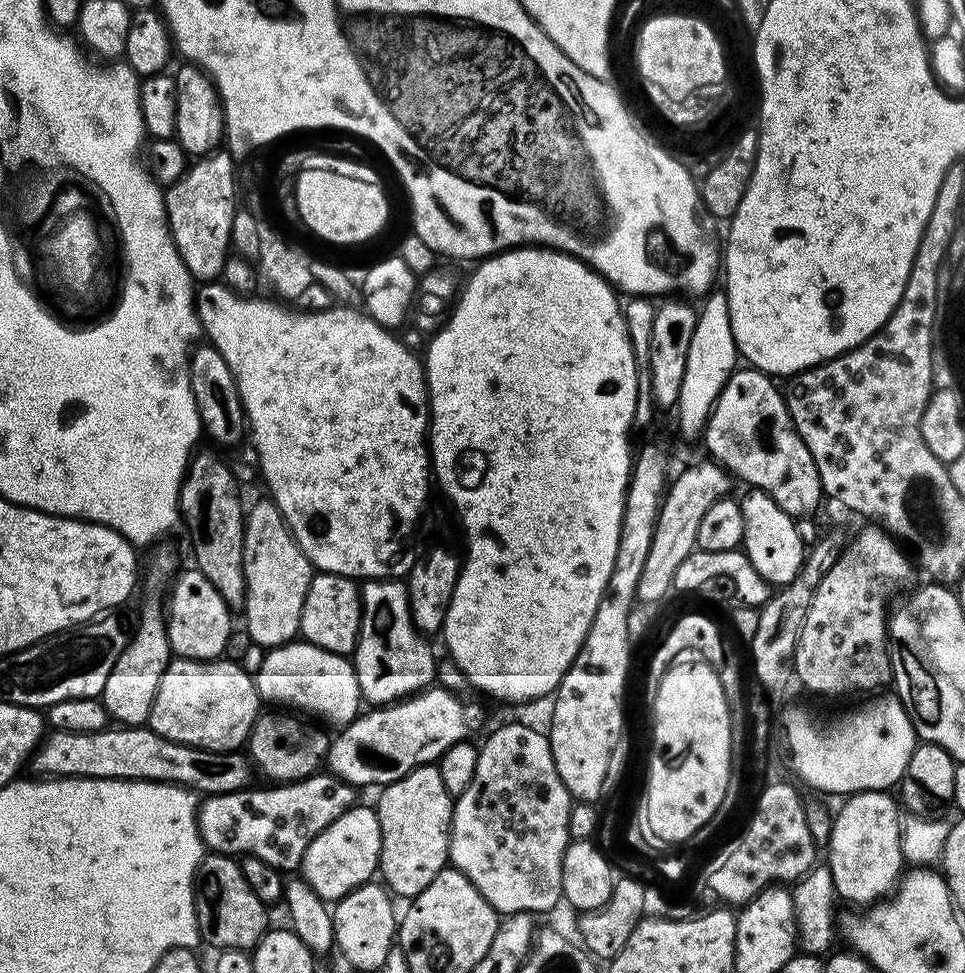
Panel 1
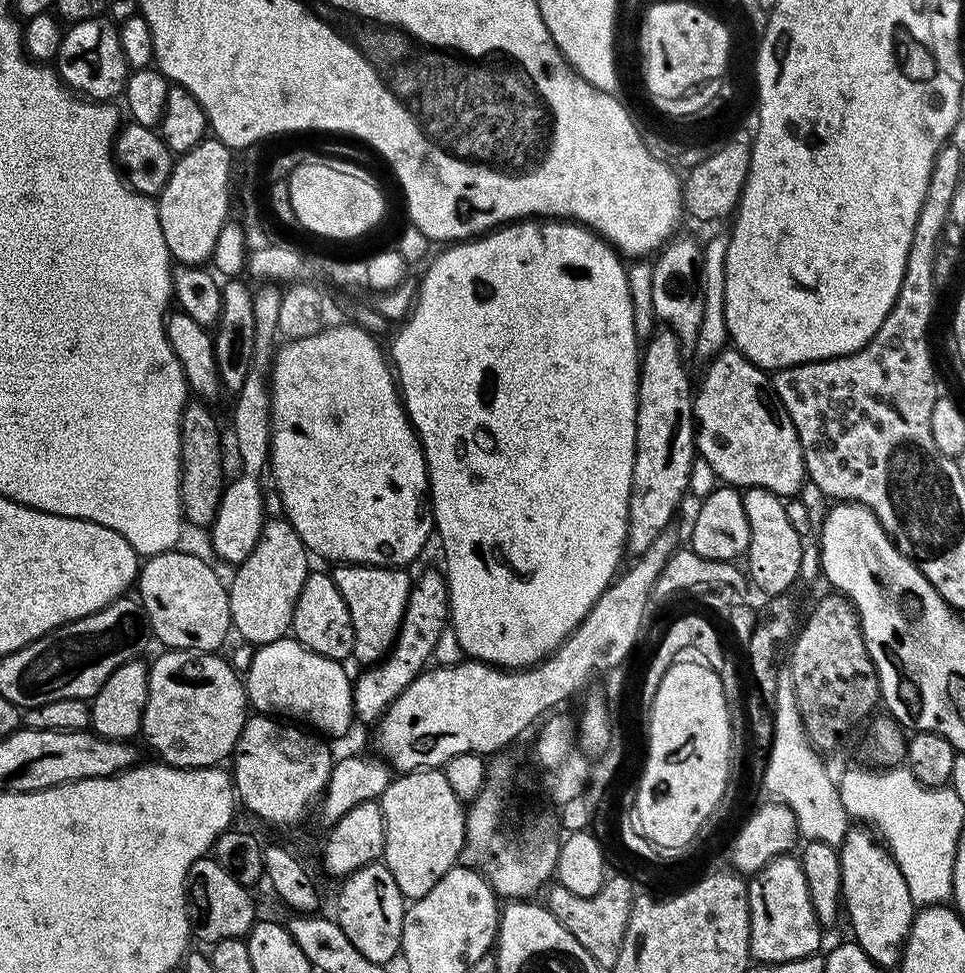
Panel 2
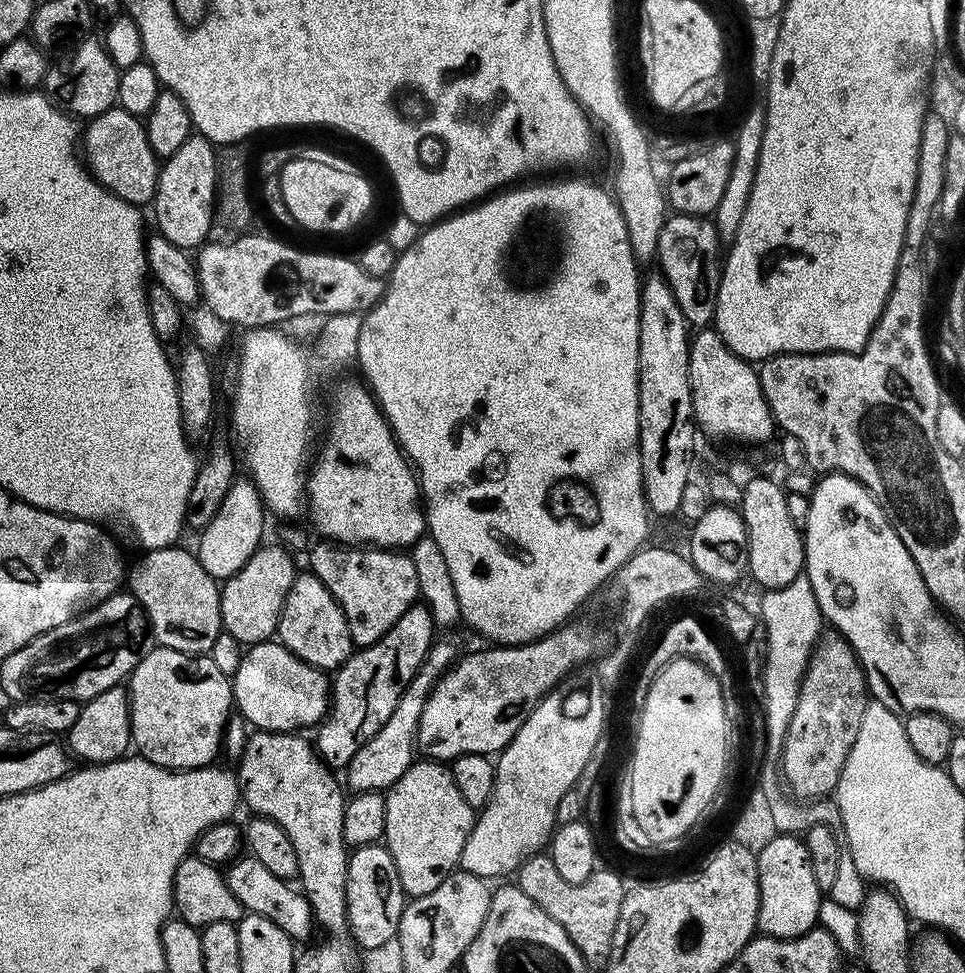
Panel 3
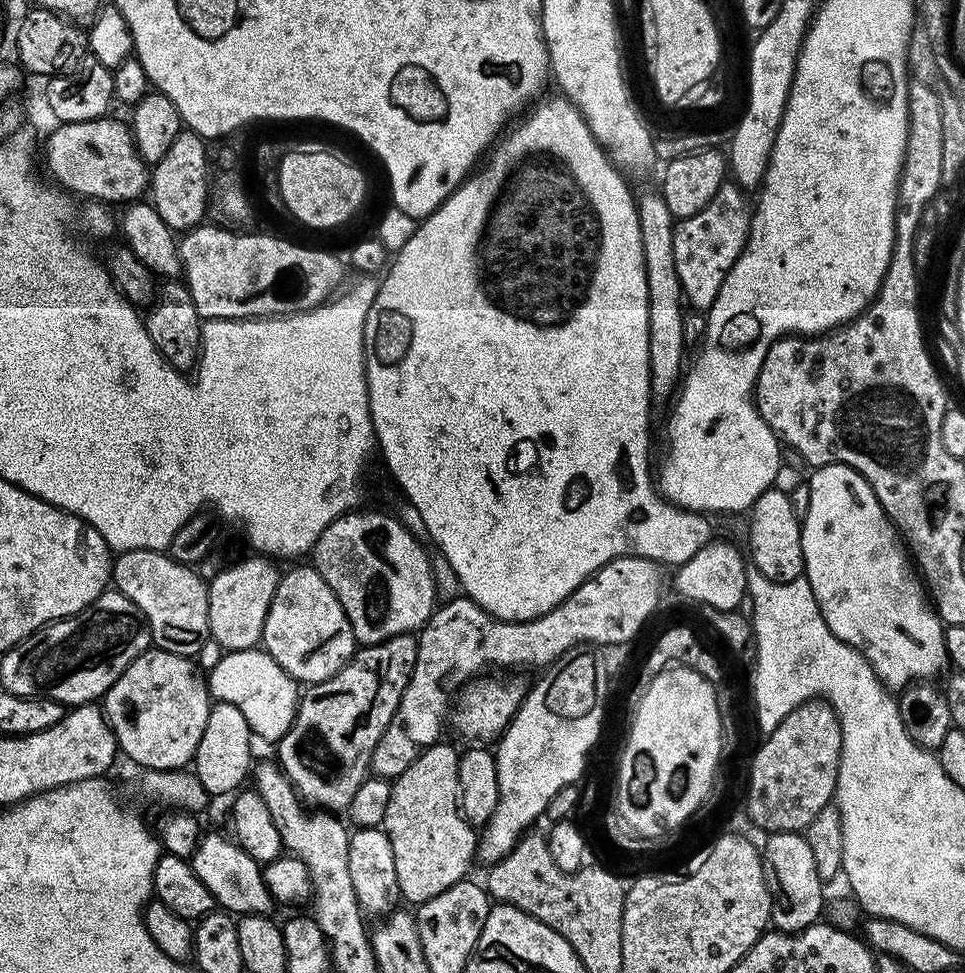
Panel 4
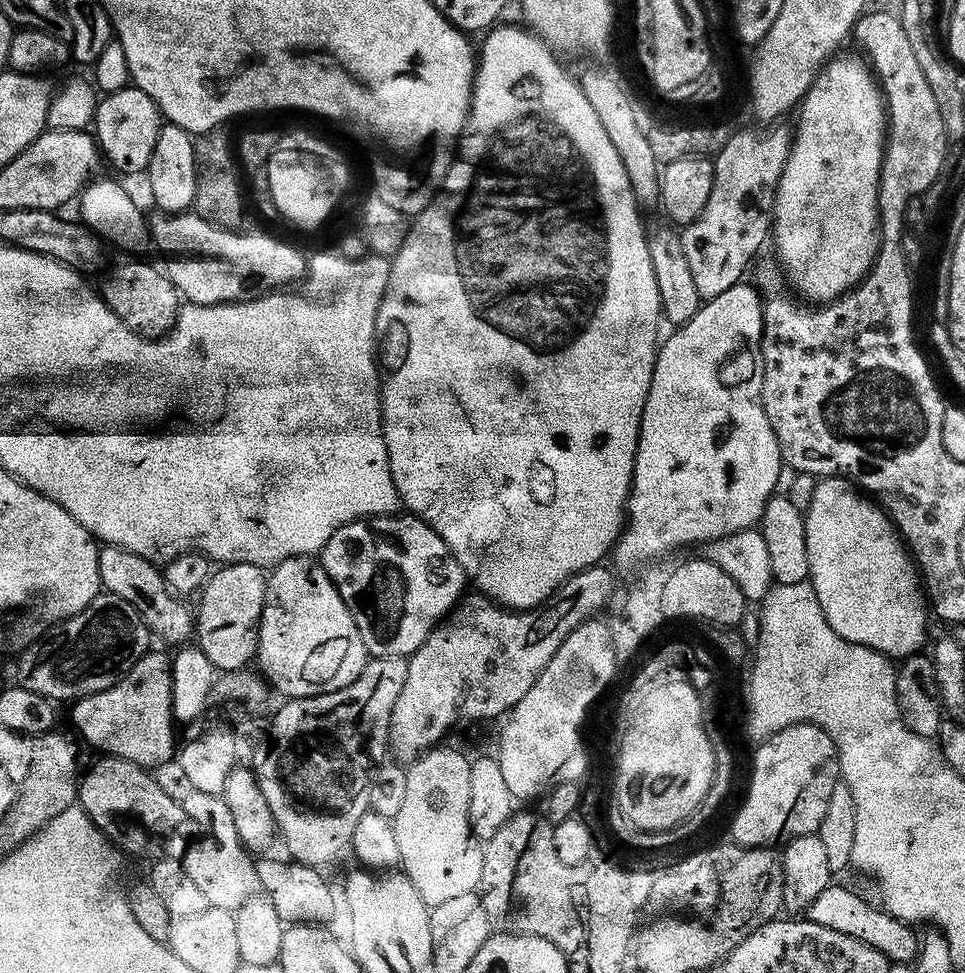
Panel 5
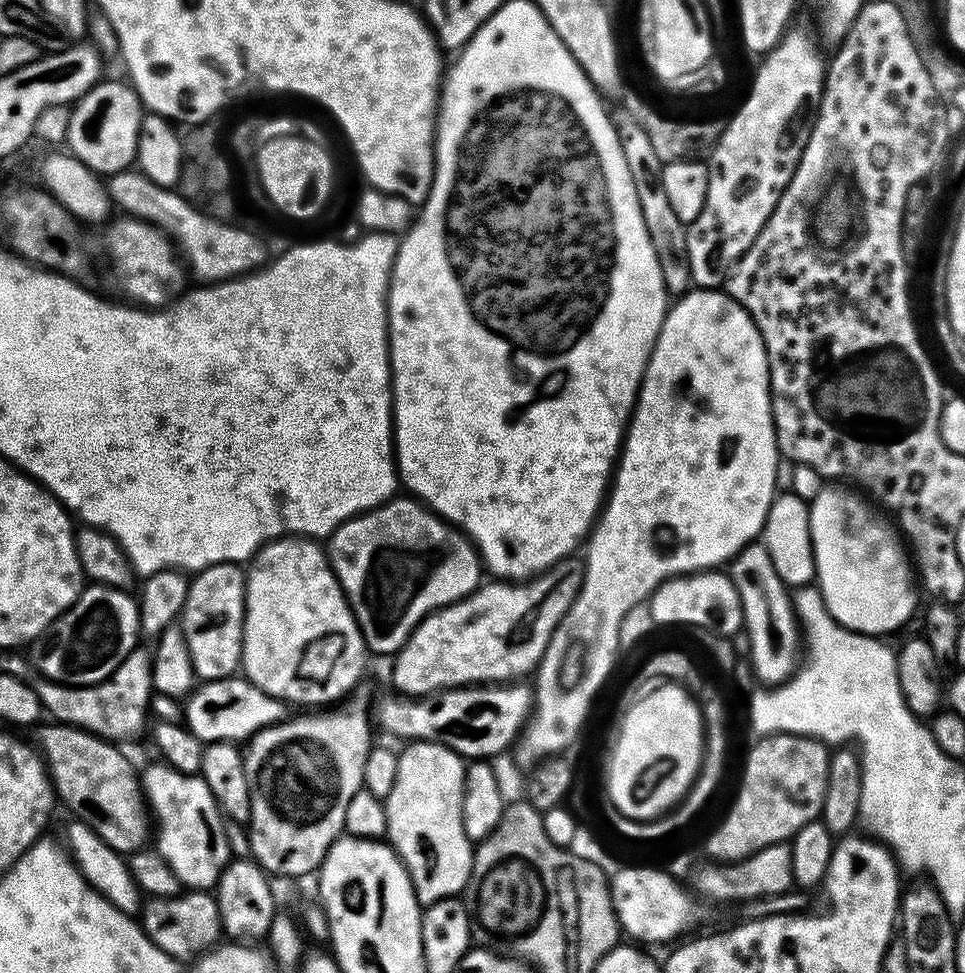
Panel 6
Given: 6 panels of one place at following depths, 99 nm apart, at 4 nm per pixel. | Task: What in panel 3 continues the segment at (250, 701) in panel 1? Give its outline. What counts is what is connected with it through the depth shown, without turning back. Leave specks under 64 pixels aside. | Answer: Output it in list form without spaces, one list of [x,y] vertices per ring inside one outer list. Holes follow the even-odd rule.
[[[159,644],[149,649],[148,655],[130,675],[128,703],[132,740],[135,749],[139,750],[137,753],[151,764],[172,771],[209,767],[215,761],[218,752],[221,753],[225,728],[234,708],[231,679],[216,666],[211,655],[186,654]]]

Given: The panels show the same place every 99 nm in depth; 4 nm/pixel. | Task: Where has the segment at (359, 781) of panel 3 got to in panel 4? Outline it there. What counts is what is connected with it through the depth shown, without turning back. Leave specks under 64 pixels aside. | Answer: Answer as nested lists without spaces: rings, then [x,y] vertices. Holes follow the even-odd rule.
[[[467,598],[449,599],[447,602],[441,603],[439,607],[433,611],[432,617],[428,620],[428,623],[420,629],[418,641],[417,661],[414,662],[414,670],[412,677],[409,680],[409,685],[406,686],[406,690],[402,694],[401,700],[398,702],[396,713],[394,713],[393,717],[390,719],[390,724],[386,727],[385,733],[382,734],[382,738],[373,752],[371,771],[375,773],[375,775],[390,781],[395,781],[396,777],[405,772],[405,770],[407,770],[411,764],[424,753],[425,748],[429,748],[431,744],[437,743],[437,741],[441,739],[440,731],[443,730],[444,724],[446,728],[446,721],[450,716],[450,705],[453,703],[454,697],[468,681],[477,679],[477,677],[487,673],[489,670],[496,670],[492,668],[504,668],[500,670],[524,670],[520,668],[541,667],[540,669],[543,669],[545,666],[553,665],[560,656],[571,650],[571,646],[568,645],[568,640],[560,640],[560,612],[557,612],[556,609],[550,610],[544,616],[539,616],[536,620],[499,620],[490,615],[486,610],[479,608],[473,600]]]

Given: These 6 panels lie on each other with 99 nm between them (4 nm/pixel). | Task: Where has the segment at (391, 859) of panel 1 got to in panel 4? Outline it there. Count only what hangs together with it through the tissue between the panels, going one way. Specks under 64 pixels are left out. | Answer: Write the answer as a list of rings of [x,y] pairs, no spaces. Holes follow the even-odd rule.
[[[445,742],[431,744],[425,748],[424,753],[418,757],[411,766],[394,781],[394,811],[384,813],[382,828],[392,838],[398,837],[401,832],[404,836],[412,836],[412,845],[403,848],[400,842],[394,843],[394,862],[397,866],[397,884],[400,887],[400,895],[404,900],[408,899],[412,906],[425,904],[430,898],[442,894],[450,886],[454,886],[459,880],[469,875],[468,867],[474,864],[477,855],[477,833],[471,824],[464,819],[460,811],[460,783],[458,782],[458,766],[460,765],[460,752],[452,749]],[[444,808],[444,841],[440,841],[440,824],[434,817]]]

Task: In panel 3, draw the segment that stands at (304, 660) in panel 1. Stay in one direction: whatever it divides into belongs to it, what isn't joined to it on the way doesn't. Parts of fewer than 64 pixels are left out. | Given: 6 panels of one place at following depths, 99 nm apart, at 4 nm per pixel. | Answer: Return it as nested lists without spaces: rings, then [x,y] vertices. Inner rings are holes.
[[[274,640],[251,645],[245,654],[232,675],[232,695],[239,715],[253,729],[293,733],[325,719],[329,709],[330,680],[321,669],[302,662]]]

